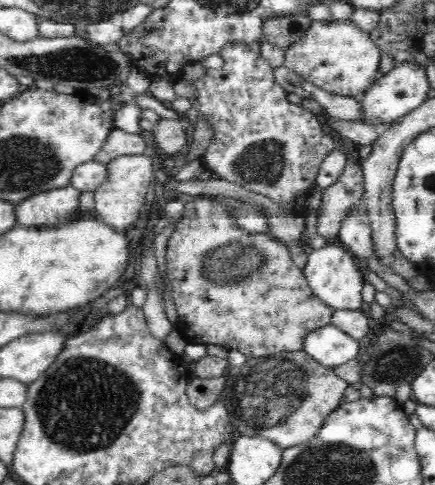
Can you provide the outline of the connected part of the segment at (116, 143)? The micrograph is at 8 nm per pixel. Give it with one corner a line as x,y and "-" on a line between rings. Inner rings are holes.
113,128
108,135
107,142
95,156
96,161
109,163
122,155
137,155
145,153
146,143
138,133
129,133
119,128

